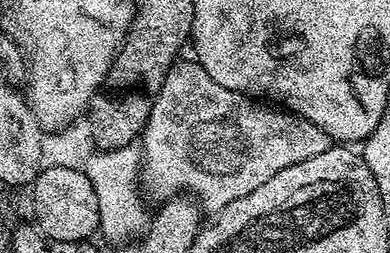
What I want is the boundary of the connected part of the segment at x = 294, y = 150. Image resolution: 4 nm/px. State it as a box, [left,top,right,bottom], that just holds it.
[140,59,333,215]

